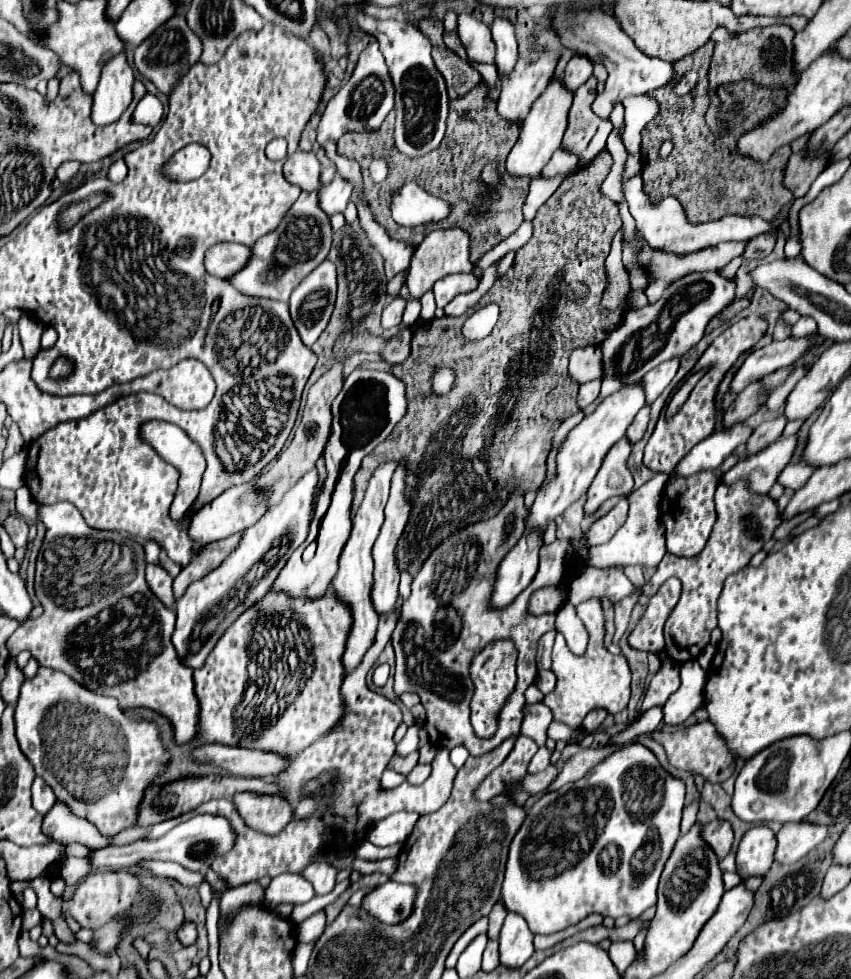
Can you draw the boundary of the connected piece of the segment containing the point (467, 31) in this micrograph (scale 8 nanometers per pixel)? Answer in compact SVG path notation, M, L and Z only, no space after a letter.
M459 15L459 39L467 51L467 59L475 63L495 65L495 43L485 23L471 15Z

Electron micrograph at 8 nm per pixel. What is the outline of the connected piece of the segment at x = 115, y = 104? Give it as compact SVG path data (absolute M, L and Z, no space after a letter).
M125 53L115 55L103 67L101 81L93 93L91 119L95 125L111 125L133 101L135 75L125 59Z

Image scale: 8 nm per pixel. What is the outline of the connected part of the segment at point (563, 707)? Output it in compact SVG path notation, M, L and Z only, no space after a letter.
M599 599L583 601L576 608L579 619L583 619L583 625L589 633L589 645L583 655L571 653L561 633L555 637L553 647L553 665L551 671L557 675L557 685L551 693L545 695L543 703L553 711L553 719L561 721L569 727L579 727L585 715L593 709L605 709L611 715L625 709L631 695L631 671L625 655L611 655L604 647L605 627L603 605Z

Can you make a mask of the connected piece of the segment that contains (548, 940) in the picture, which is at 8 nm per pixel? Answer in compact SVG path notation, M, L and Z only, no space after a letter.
M567 929L551 935L535 935L535 949L547 949L553 947L557 941L563 941L567 937Z

